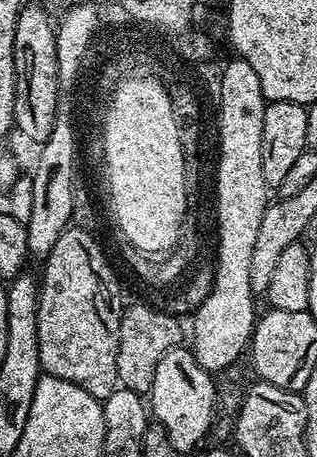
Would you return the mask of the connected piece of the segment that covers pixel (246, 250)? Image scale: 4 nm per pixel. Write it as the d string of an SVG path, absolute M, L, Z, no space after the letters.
M239 56L233 57L233 62L225 61L224 70L224 153L223 165L214 179L216 186L216 238L220 243L216 246L216 275L211 275L212 287L200 306L195 307L190 326L190 349L196 355L198 364L209 372L226 368L230 364L241 361L240 353L249 349L252 341L252 331L256 328L257 295L250 288L250 259L254 252L254 239L258 236L258 227L262 225L262 216L270 205L270 188L266 180L262 180L262 116L266 99L262 92L262 84L258 84L258 72L246 64Z

